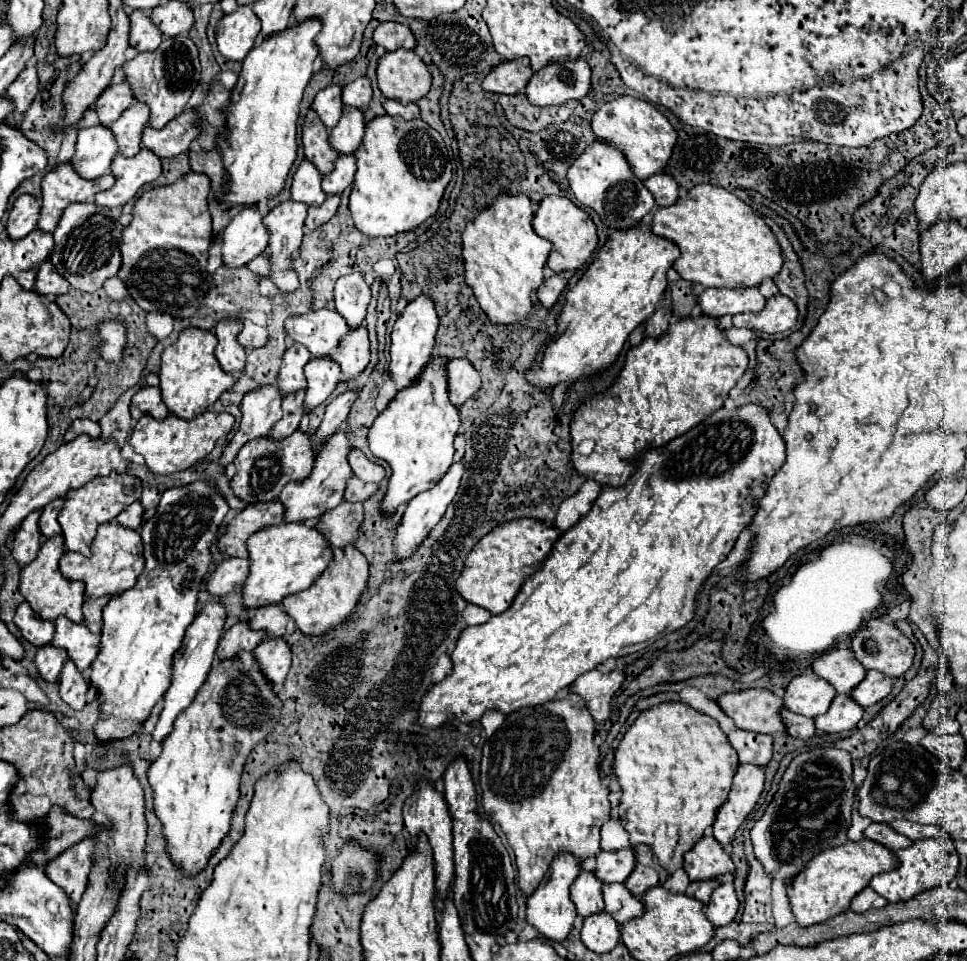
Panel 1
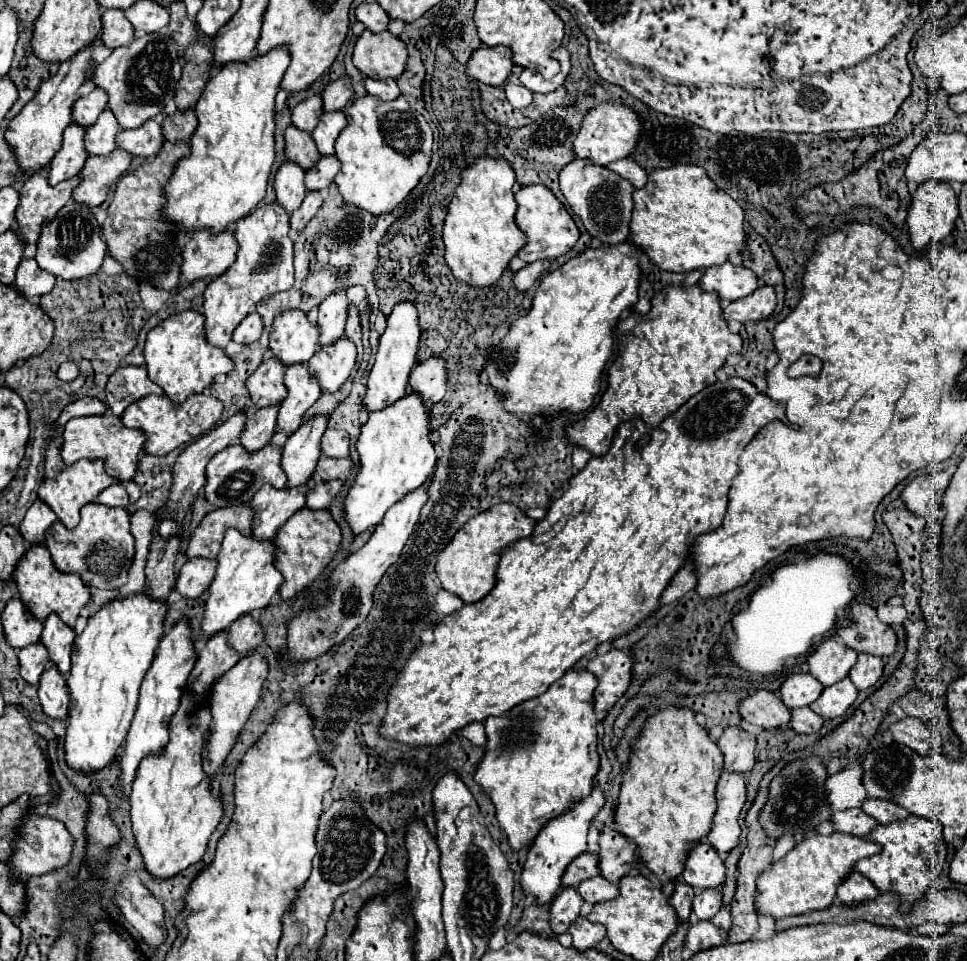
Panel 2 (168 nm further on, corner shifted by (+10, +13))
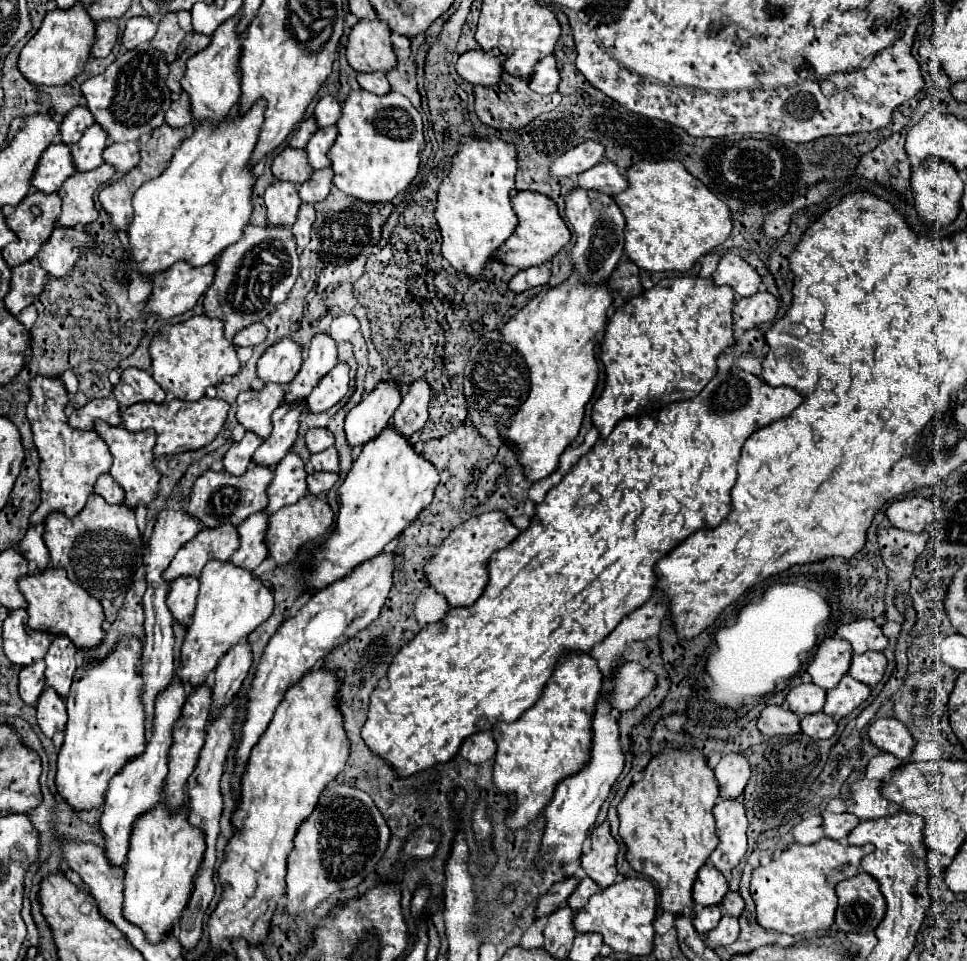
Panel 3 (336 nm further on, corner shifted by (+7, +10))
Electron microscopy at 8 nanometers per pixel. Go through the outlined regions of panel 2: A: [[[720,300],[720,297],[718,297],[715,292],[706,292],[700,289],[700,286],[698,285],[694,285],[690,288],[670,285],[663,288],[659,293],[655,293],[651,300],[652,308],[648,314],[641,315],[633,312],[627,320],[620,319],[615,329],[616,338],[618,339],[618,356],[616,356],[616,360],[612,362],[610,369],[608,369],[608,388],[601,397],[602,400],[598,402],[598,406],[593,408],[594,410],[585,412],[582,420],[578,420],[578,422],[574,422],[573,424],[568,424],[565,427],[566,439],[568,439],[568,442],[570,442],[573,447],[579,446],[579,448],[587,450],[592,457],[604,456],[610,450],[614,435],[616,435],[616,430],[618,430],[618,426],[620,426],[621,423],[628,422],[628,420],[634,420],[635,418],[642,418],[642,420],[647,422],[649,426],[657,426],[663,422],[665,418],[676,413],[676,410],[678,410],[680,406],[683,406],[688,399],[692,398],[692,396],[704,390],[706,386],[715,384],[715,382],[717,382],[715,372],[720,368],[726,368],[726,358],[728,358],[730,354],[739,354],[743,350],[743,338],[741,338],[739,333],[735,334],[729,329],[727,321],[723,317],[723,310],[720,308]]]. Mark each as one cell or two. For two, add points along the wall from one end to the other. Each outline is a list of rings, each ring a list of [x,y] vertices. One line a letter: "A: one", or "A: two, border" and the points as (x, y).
A: one

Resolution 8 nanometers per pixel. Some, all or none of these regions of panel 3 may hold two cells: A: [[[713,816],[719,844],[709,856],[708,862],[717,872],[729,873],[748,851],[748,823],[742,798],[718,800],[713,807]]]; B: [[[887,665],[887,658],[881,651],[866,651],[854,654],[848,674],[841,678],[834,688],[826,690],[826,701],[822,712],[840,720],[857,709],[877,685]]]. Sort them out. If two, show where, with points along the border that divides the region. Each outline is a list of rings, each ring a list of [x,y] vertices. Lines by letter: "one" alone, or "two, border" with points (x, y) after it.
A: one
B: two, border (847, 674), (859, 680), (871, 687)

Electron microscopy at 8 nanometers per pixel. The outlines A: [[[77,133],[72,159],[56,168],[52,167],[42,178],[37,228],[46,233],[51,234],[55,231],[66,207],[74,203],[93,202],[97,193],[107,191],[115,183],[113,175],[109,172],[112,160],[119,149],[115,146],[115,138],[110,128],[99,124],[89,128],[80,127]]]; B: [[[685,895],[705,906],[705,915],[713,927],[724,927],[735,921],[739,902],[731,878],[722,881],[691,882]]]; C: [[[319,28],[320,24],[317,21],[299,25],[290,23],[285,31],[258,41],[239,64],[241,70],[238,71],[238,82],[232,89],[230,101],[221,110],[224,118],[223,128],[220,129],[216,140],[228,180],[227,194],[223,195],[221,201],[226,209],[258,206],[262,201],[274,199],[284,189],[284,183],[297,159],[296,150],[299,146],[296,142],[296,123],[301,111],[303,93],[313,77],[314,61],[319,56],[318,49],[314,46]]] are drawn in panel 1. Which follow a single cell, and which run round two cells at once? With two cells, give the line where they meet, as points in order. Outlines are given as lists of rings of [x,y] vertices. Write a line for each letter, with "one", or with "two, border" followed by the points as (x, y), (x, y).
A: two, border (69, 162), (73, 170), (80, 177), (87, 180), (96, 178), (101, 174), (108, 174)
B: two, border (720, 881), (712, 890), (706, 905)
C: one

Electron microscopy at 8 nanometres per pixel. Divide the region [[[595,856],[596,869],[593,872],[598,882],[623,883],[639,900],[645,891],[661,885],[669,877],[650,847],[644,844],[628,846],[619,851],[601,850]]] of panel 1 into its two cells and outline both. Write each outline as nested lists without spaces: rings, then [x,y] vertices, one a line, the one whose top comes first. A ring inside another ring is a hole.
[[[633,845],[632,849],[635,855],[635,867],[630,875],[627,875],[623,885],[636,899],[641,900],[645,891],[661,885],[669,877],[669,873],[664,872],[647,845]]]
[[[632,846],[619,851],[601,850],[596,856],[594,876],[603,884],[623,883],[635,867]]]

